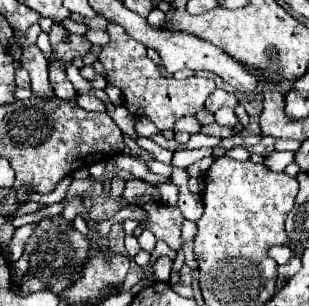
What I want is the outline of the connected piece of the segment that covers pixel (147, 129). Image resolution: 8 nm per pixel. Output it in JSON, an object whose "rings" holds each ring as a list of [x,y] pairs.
{"rings":[[[142,117],[142,119],[136,119],[134,129],[136,129],[136,133],[138,133],[140,137],[150,137],[150,135],[158,133],[156,125],[152,125],[152,121],[148,121],[148,117],[146,117],[146,119],[144,119],[144,117]]]}

